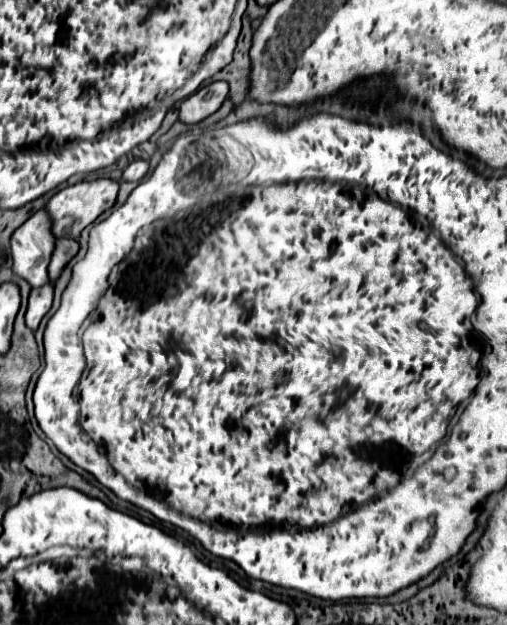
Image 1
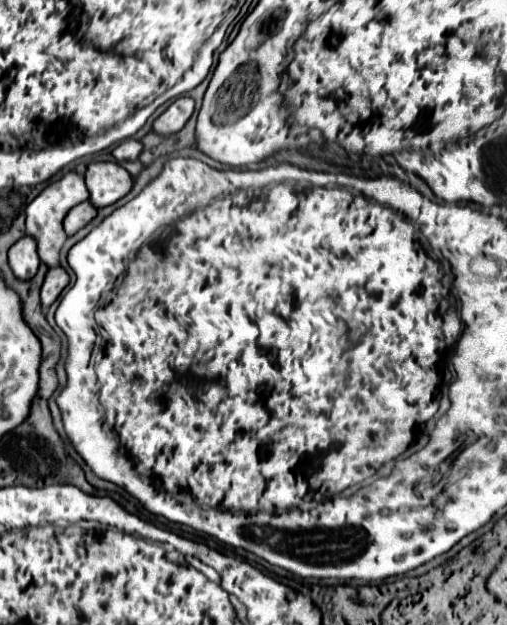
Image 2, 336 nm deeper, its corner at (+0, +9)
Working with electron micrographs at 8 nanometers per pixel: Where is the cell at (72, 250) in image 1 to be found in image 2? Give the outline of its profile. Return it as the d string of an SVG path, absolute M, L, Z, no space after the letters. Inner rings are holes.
M85 201L85 203L75 205L75 207L67 213L67 217L65 217L65 221L63 221L65 233L67 233L67 235L75 235L75 233L77 233L79 229L83 229L91 219L95 219L95 215L97 215L97 207L91 205L91 201Z

